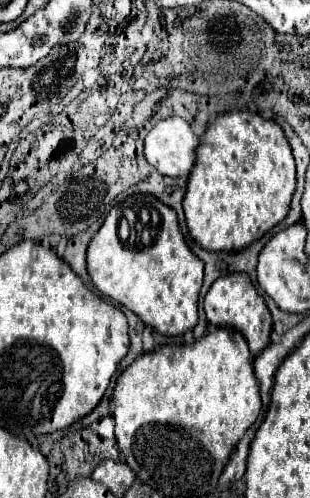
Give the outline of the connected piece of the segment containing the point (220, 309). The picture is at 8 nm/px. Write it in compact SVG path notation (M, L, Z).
M229 274L215 280L205 296L205 314L211 326L231 326L243 332L253 356L257 356L269 344L271 314L267 310L265 300L259 296L255 286L247 278L247 274Z

